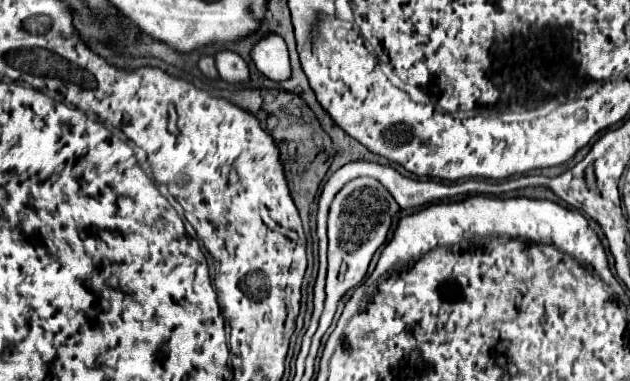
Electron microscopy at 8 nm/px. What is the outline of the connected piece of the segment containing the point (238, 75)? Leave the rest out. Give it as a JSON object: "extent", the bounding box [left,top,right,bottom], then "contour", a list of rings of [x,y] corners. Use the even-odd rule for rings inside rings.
{"extent":[217,50,249,84],"contour":[[[231,50],[217,54],[217,70],[219,70],[221,78],[229,84],[249,82],[249,68],[247,68],[245,60]]]}

